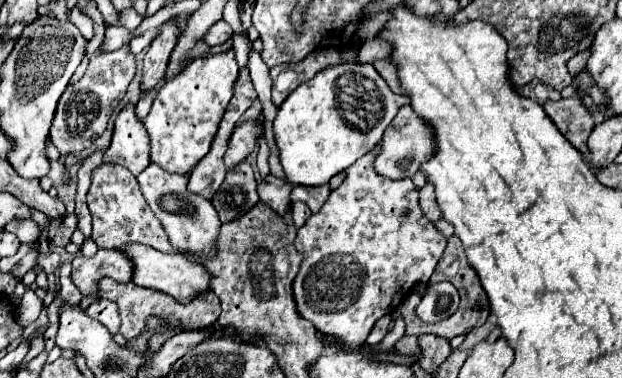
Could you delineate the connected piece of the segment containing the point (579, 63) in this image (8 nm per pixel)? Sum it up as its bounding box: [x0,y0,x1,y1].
[567,48,590,77]

